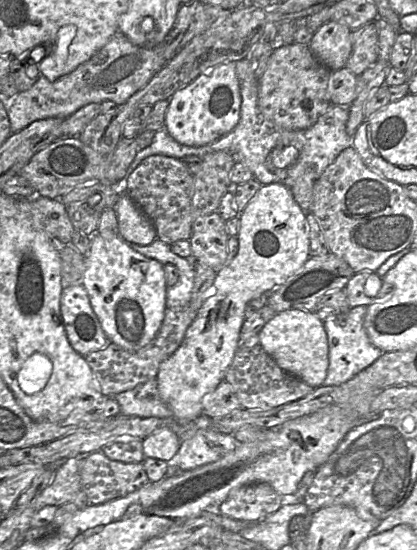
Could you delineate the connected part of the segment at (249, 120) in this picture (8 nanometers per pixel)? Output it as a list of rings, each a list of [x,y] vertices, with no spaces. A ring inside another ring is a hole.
[[[245,58],[235,62],[235,65],[242,99],[240,119],[235,128],[217,140],[199,147],[180,144],[170,136],[165,128],[158,130],[155,132],[152,143],[136,154],[124,177],[129,177],[141,161],[151,155],[164,155],[177,159],[196,155],[202,158],[208,153],[225,151],[233,156],[235,162],[245,164],[252,171],[254,179],[262,185],[279,182],[290,188],[307,169],[312,169],[319,178],[344,149],[352,147],[353,137],[346,131],[346,123],[349,118],[347,106],[331,104],[316,123],[307,129],[275,129],[259,113],[259,80],[254,74],[253,63],[250,59]]]

